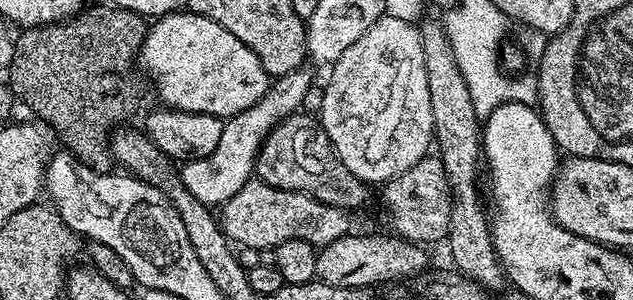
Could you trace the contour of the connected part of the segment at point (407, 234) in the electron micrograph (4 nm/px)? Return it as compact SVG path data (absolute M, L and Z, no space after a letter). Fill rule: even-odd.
M428 156L418 162L409 172L401 172L401 176L390 178L382 187L383 206L387 209L387 218L391 221L391 226L400 239L416 244L428 244L446 239L447 230L451 226L451 189L449 180L445 176L443 161L437 156Z

